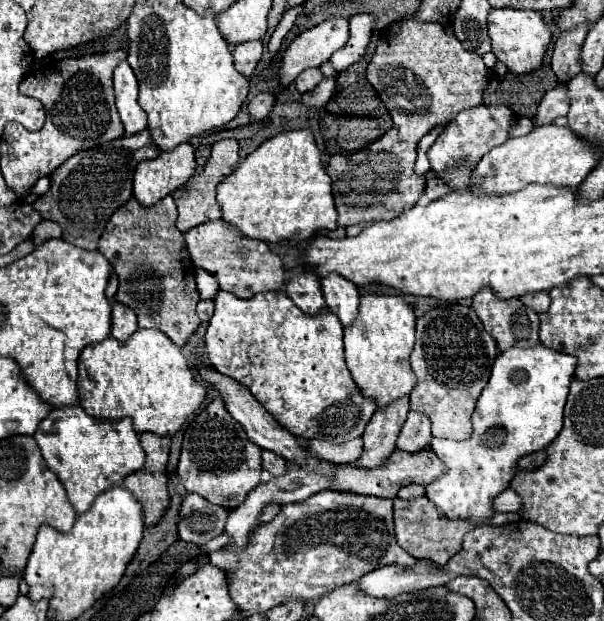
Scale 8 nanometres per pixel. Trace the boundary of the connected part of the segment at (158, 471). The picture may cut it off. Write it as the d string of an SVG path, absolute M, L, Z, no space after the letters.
M142 432L140 444L146 452L146 464L142 470L126 476L124 486L138 498L138 502L142 504L144 522L152 526L162 518L170 500L166 490L166 460L170 438Z

